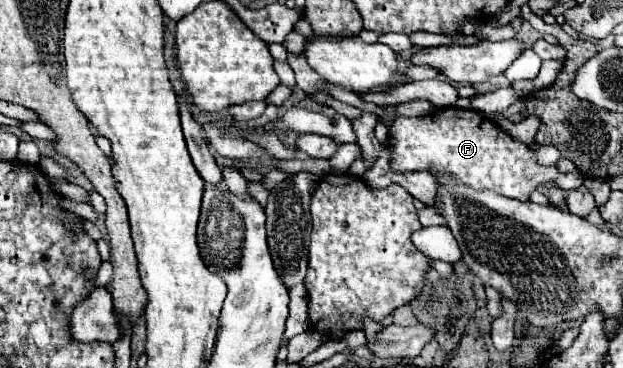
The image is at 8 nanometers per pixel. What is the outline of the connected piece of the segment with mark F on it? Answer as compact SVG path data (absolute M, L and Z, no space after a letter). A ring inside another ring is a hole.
M443 108L425 116L399 116L393 124L391 138L397 140L395 160L391 162L395 172L429 168L453 172L453 178L475 190L493 190L517 200L529 200L529 194L543 182L562 181L563 190L575 189L584 183L578 171L563 174L555 166L535 164L533 152L525 144L515 142L495 122L475 110Z

